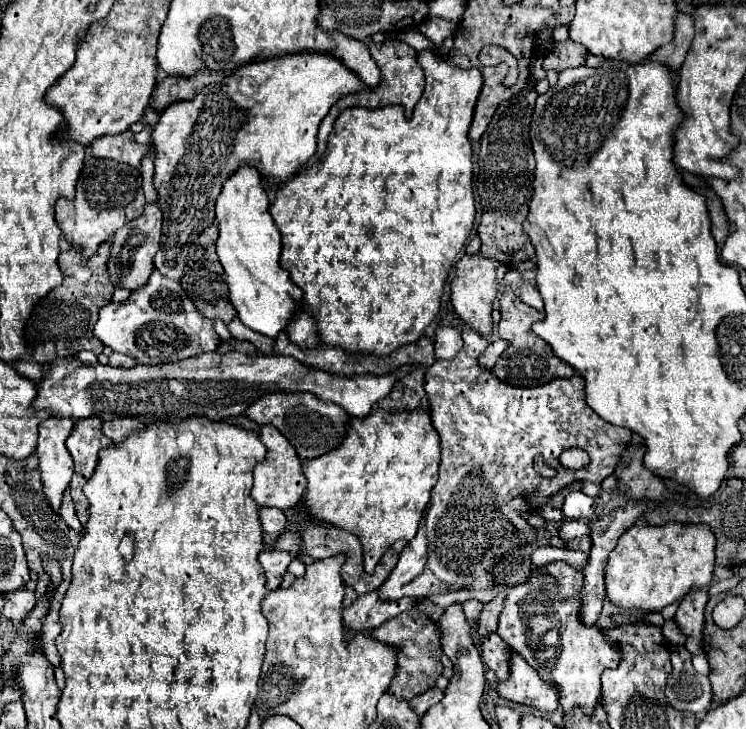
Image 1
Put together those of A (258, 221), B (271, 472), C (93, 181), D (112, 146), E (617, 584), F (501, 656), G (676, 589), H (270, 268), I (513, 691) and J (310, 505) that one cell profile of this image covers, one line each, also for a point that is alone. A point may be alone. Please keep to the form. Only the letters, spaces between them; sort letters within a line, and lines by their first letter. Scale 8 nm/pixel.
A H
B
C
D
E G
F
I
J

